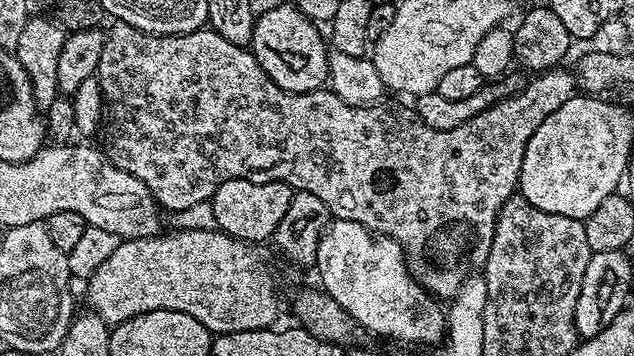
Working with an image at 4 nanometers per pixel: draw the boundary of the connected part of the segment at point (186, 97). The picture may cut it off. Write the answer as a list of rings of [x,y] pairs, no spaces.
[[[113,21],[108,24],[105,31],[105,44],[103,45],[103,53],[99,55],[99,65],[97,66],[96,79],[101,86],[101,96],[105,99],[104,114],[107,118],[103,123],[103,135],[105,131],[105,147],[103,146],[103,154],[105,158],[109,159],[119,169],[123,169],[123,173],[131,173],[131,177],[139,177],[139,181],[143,181],[143,185],[147,185],[147,189],[151,189],[151,193],[155,197],[158,208],[164,209],[165,207],[169,211],[189,211],[192,207],[197,207],[200,203],[208,204],[213,198],[215,189],[219,189],[219,185],[223,185],[223,181],[231,181],[232,179],[246,179],[252,183],[286,183],[289,187],[293,188],[294,192],[306,191],[311,193],[315,197],[319,197],[319,201],[323,201],[323,205],[327,205],[330,216],[333,219],[346,219],[347,221],[355,221],[359,225],[363,225],[368,231],[373,232],[374,236],[384,237],[386,239],[393,239],[400,245],[401,250],[405,253],[405,261],[410,273],[413,274],[413,278],[429,292],[430,295],[436,297],[441,301],[452,300],[456,295],[457,290],[463,286],[466,279],[470,278],[474,274],[476,269],[484,268],[487,257],[491,253],[491,241],[495,237],[495,225],[497,224],[497,214],[500,213],[502,205],[504,205],[510,196],[512,196],[519,187],[521,182],[521,166],[523,165],[523,153],[527,153],[527,141],[531,141],[531,133],[535,133],[535,129],[539,129],[539,125],[543,125],[543,121],[547,121],[547,117],[551,117],[551,113],[555,113],[555,109],[559,109],[559,105],[567,105],[567,101],[573,98],[575,94],[575,75],[572,70],[561,71],[565,69],[554,69],[551,71],[542,71],[534,74],[533,79],[524,84],[522,90],[518,91],[516,95],[501,99],[495,105],[491,105],[483,113],[479,113],[475,117],[471,117],[471,121],[467,121],[463,125],[459,125],[459,129],[443,129],[442,131],[436,131],[431,129],[431,125],[423,125],[423,121],[417,116],[416,110],[412,106],[404,107],[401,103],[388,103],[388,101],[382,101],[372,104],[367,107],[352,107],[347,105],[347,101],[343,101],[341,98],[333,92],[332,89],[322,89],[320,91],[308,91],[307,93],[287,93],[283,89],[279,89],[279,85],[275,85],[264,69],[259,65],[259,61],[253,55],[252,50],[249,47],[240,47],[235,45],[231,41],[227,41],[227,37],[219,37],[219,33],[215,33],[211,29],[202,29],[200,31],[192,31],[186,35],[152,35],[146,31],[140,31],[135,29],[131,25],[120,21]]]

